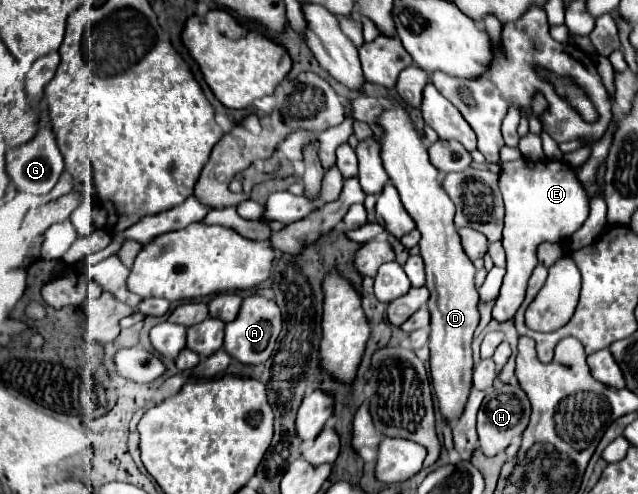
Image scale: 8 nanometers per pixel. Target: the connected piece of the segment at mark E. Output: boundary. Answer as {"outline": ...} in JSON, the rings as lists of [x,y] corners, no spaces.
{"outline":[[[509,161],[501,165],[499,189],[505,206],[503,247],[507,251],[507,273],[499,299],[493,305],[495,321],[509,321],[525,299],[527,281],[537,265],[537,247],[543,241],[567,241],[589,215],[589,197],[575,177],[575,169],[563,161]]]}

